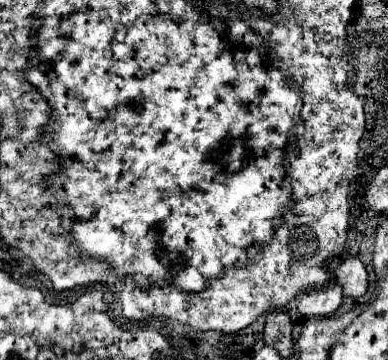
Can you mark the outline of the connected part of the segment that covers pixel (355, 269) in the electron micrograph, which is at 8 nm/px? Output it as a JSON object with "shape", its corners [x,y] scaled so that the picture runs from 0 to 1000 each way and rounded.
{"shape":[[[920,714],[889,719],[869,747],[863,769],[884,797],[884,819],[894,825],[930,825],[946,808],[946,753]]]}

